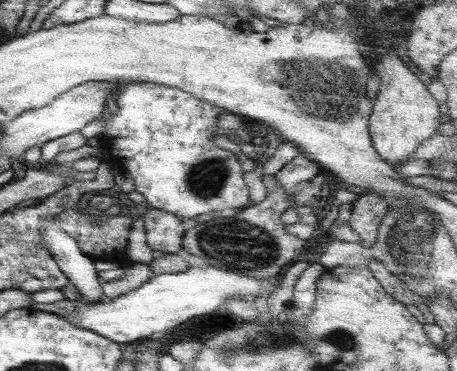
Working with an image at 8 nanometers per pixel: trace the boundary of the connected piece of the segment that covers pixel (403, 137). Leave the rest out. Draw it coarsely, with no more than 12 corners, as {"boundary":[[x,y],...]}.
{"boundary":[[393,49],[376,50],[369,116],[398,166],[438,132],[439,102]]}

